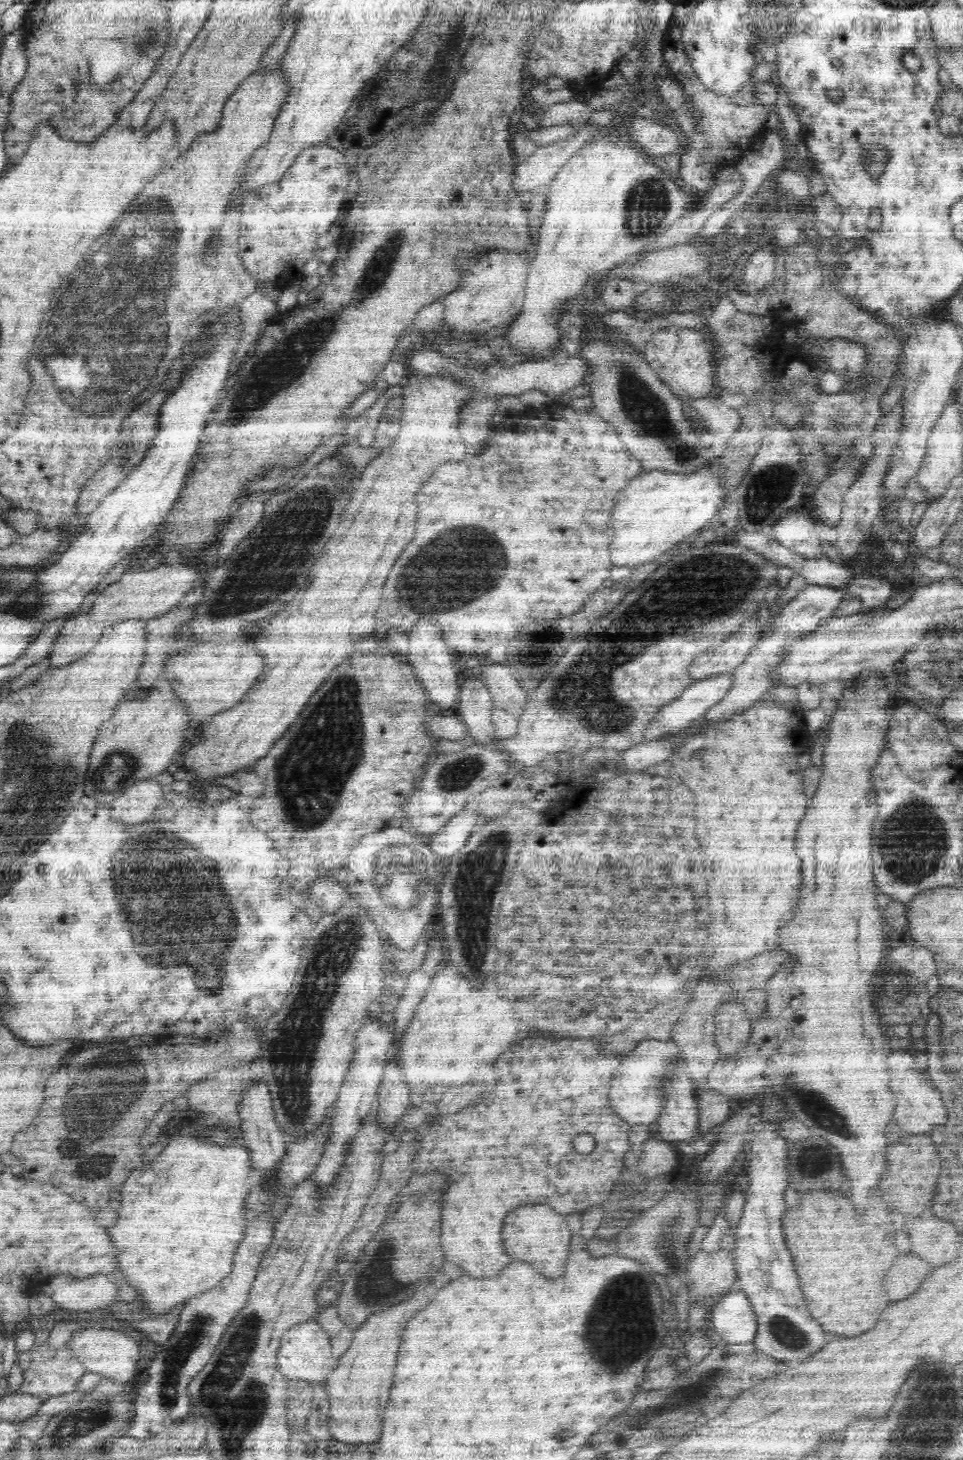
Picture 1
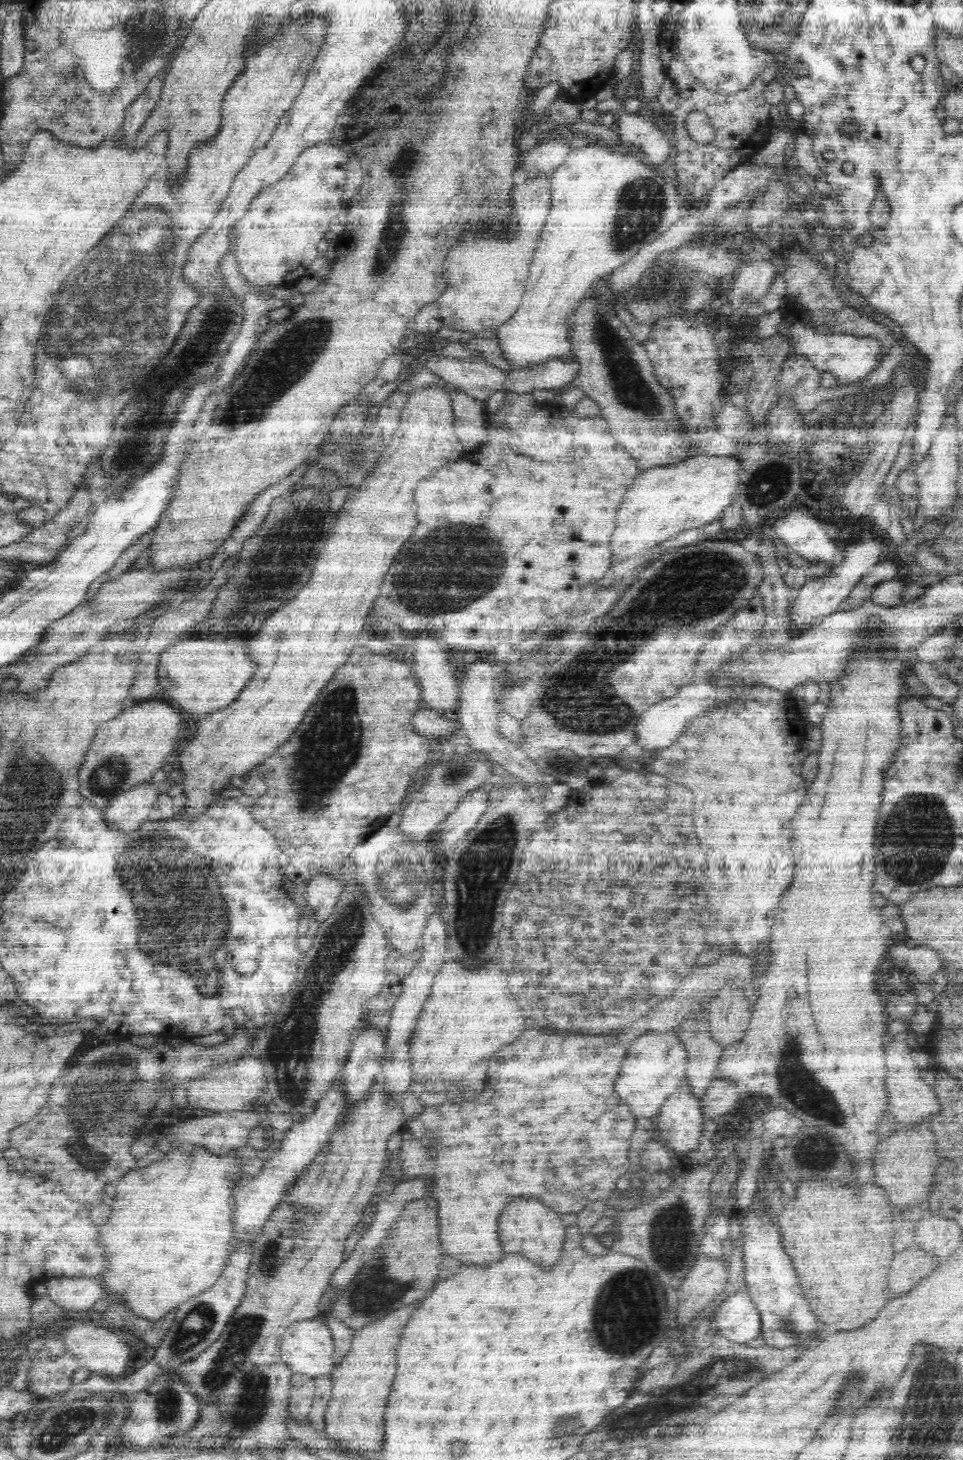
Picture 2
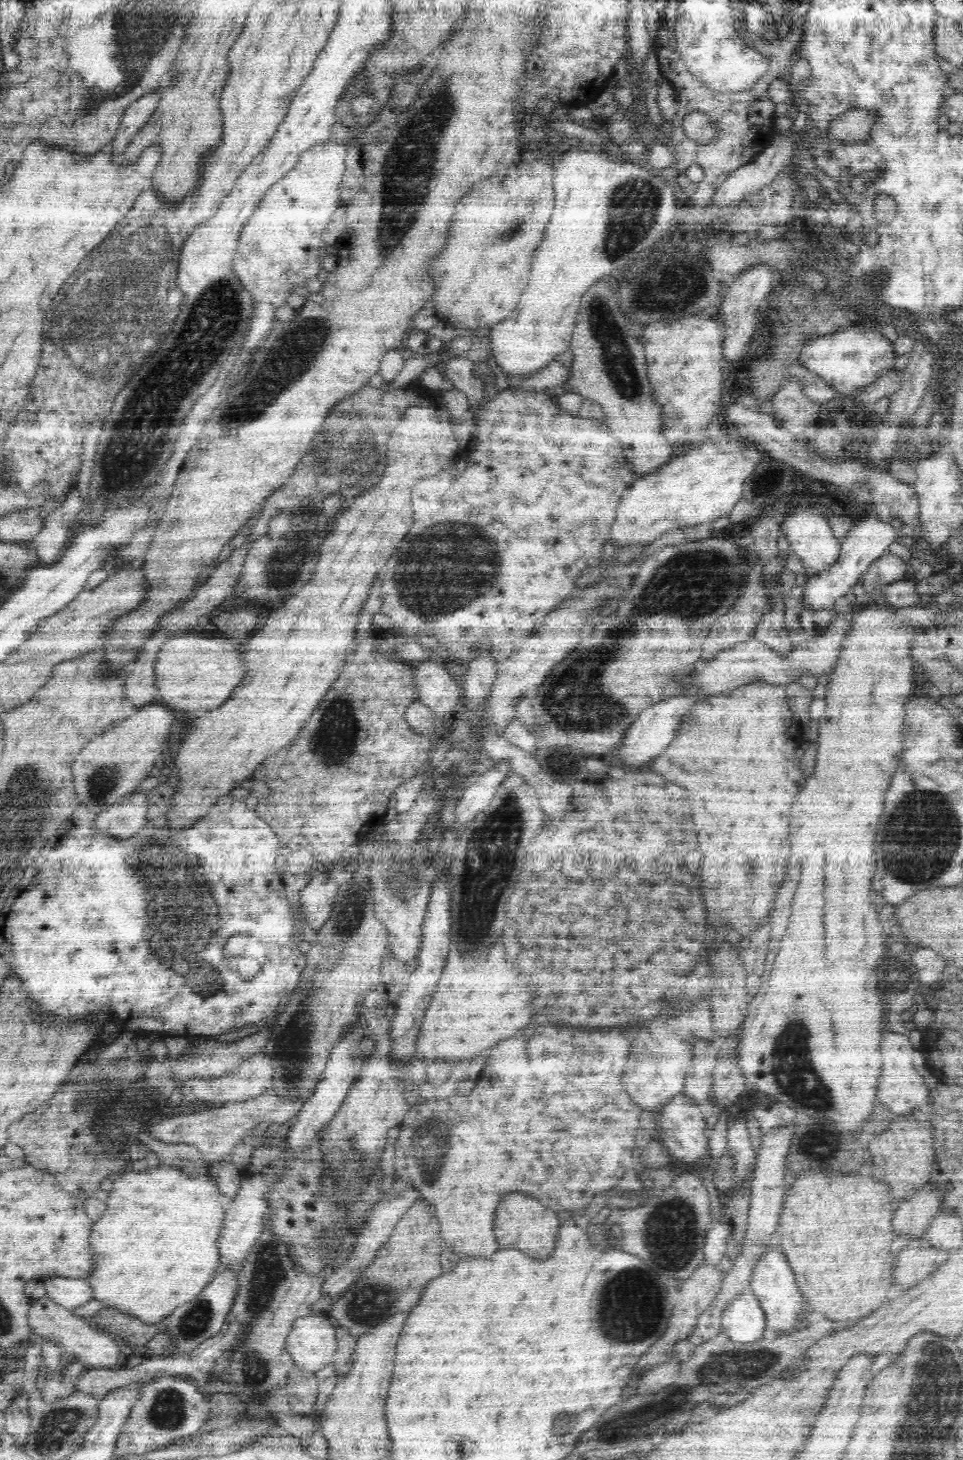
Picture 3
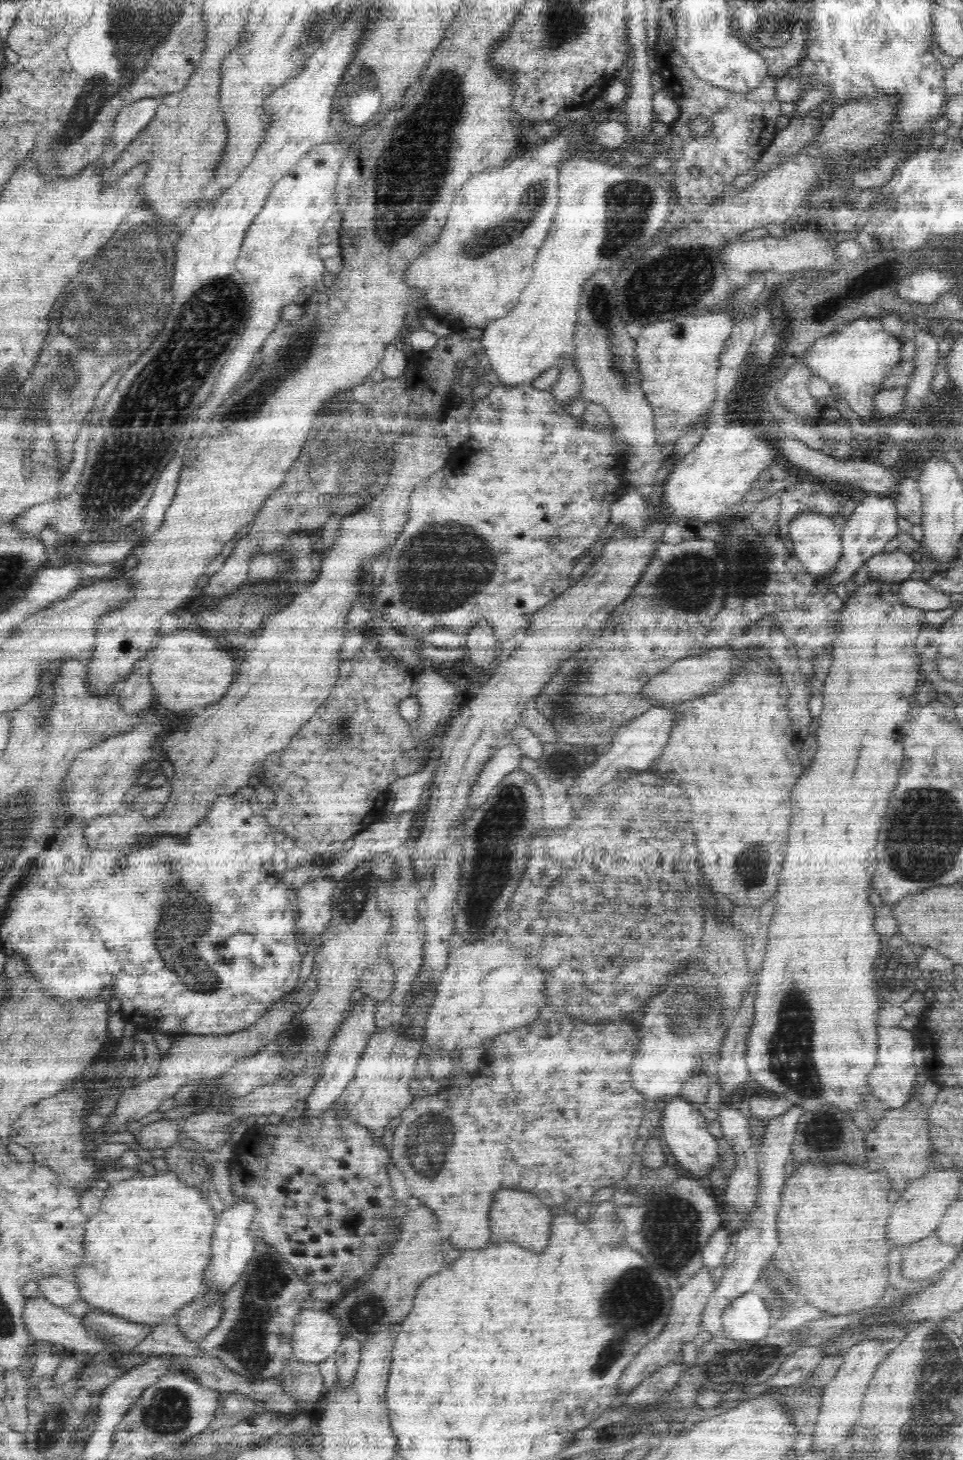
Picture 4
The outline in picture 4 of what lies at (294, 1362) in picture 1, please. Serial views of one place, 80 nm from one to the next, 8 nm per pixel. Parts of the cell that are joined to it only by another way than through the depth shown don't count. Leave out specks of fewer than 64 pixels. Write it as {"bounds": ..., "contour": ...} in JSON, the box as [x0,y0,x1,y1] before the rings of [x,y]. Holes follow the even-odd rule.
{"bounds":[294,1309,345,1364],"contour":[[[304,1309],[294,1318],[294,1357],[306,1364],[324,1363],[335,1355],[345,1336],[337,1317],[326,1309]]]}

